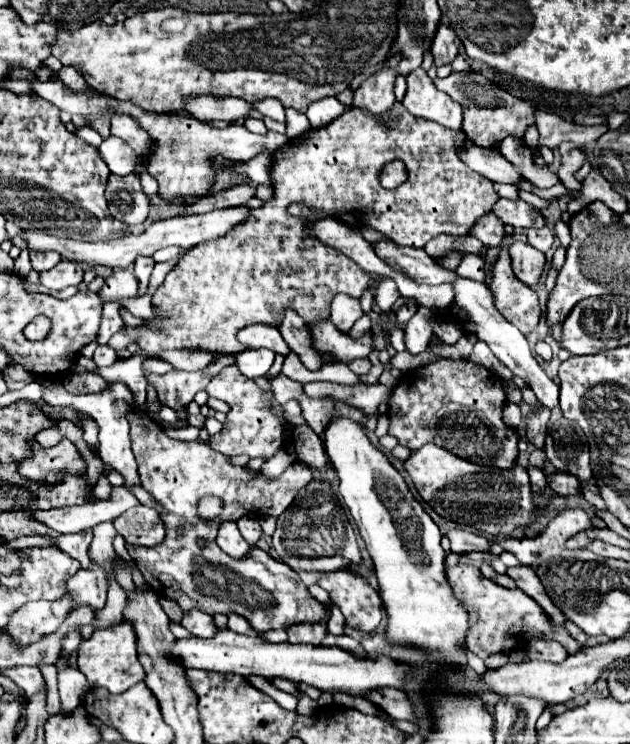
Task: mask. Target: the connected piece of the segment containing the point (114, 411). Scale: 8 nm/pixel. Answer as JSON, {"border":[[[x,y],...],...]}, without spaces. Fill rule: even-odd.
{"border":[[[41,379],[39,383],[43,385],[43,401],[47,405],[75,407],[75,409],[79,409],[83,413],[89,413],[97,421],[97,425],[99,425],[99,449],[97,449],[97,453],[99,453],[101,461],[111,465],[115,471],[119,471],[125,477],[127,485],[141,485],[139,475],[137,475],[137,463],[135,463],[135,457],[131,453],[129,423],[127,423],[127,413],[133,411],[133,407],[135,407],[131,389],[123,381],[113,381],[113,383],[107,383],[107,387],[101,393],[73,395],[73,393],[67,393],[61,383],[49,385],[49,381],[45,381],[45,379]],[[45,395],[47,395],[47,399],[45,399]]]}

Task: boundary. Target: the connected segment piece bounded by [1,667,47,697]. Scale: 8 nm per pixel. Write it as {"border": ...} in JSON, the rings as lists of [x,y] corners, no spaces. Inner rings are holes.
{"border":[[[13,667],[13,669],[5,669],[1,673],[11,677],[27,693],[27,697],[31,697],[33,693],[41,693],[41,691],[47,693],[47,683],[45,683],[39,667]]]}

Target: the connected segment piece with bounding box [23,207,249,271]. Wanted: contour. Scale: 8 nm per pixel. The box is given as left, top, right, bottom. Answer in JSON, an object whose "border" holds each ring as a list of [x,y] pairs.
{"border":[[[229,207],[229,209],[215,209],[203,215],[189,215],[189,217],[171,217],[171,219],[163,219],[163,221],[155,221],[147,227],[145,233],[141,235],[127,235],[127,237],[119,237],[113,241],[99,241],[99,243],[87,243],[87,241],[75,241],[75,239],[59,239],[55,235],[45,235],[45,233],[35,233],[35,231],[25,231],[23,235],[29,239],[29,249],[49,249],[49,251],[57,251],[61,257],[69,259],[69,261],[77,261],[81,265],[89,265],[89,267],[107,267],[107,269],[127,269],[139,255],[151,257],[157,249],[161,247],[169,247],[169,245],[177,245],[183,249],[191,249],[203,241],[211,241],[217,237],[223,237],[233,225],[245,221],[245,217],[249,215],[249,209],[245,207]]]}

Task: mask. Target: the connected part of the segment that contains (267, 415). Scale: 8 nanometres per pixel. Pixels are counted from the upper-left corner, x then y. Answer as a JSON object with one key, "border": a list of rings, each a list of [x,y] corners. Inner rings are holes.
{"border":[[[229,365],[225,369],[221,369],[219,375],[215,375],[209,385],[207,385],[207,391],[211,397],[219,397],[227,403],[231,403],[233,411],[227,413],[227,421],[223,425],[223,429],[209,437],[209,445],[213,451],[217,453],[223,453],[227,457],[233,457],[233,455],[249,455],[249,457],[273,457],[283,441],[285,441],[285,435],[283,435],[283,427],[279,423],[279,417],[283,415],[283,409],[275,407],[273,411],[265,407],[263,403],[263,391],[255,385],[255,381],[247,379],[241,375],[241,371],[237,369],[237,365]]]}

